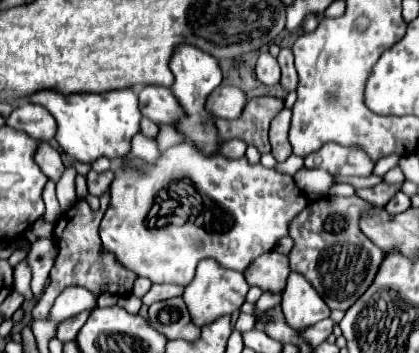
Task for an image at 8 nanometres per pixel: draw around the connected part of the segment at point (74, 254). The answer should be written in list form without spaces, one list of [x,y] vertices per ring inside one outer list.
[[[109,194],[101,196],[101,208],[97,212],[93,212],[85,200],[79,200],[75,206],[71,206],[57,220],[57,224],[55,224],[57,258],[55,258],[55,266],[51,268],[51,274],[49,274],[49,284],[45,286],[45,292],[41,294],[41,298],[37,300],[37,304],[31,310],[31,316],[35,320],[47,318],[47,314],[49,314],[55,298],[59,296],[59,292],[63,292],[63,288],[67,288],[71,284],[79,284],[83,288],[89,288],[97,296],[101,296],[103,292],[109,292],[113,296],[117,296],[117,294],[121,296],[121,294],[131,292],[137,274],[127,270],[111,252],[105,252],[101,246],[99,222],[107,210],[107,204],[109,204]]]

